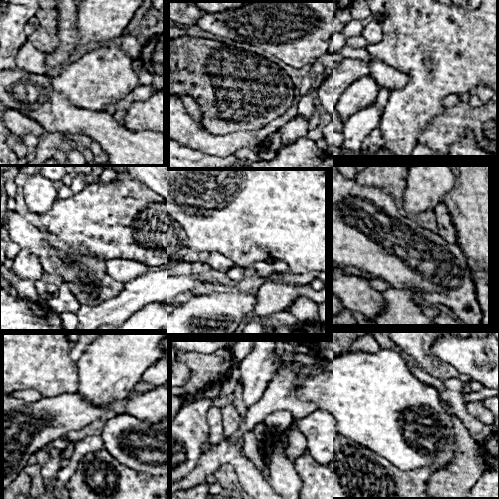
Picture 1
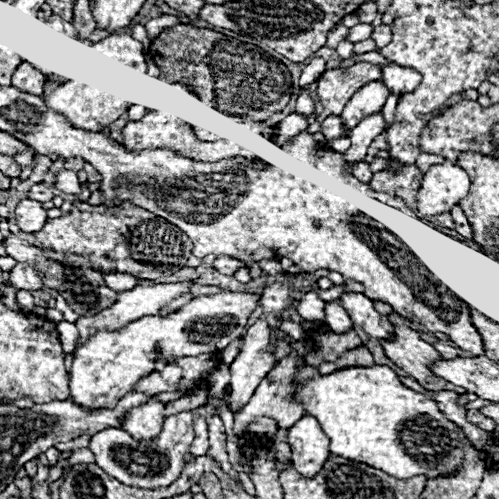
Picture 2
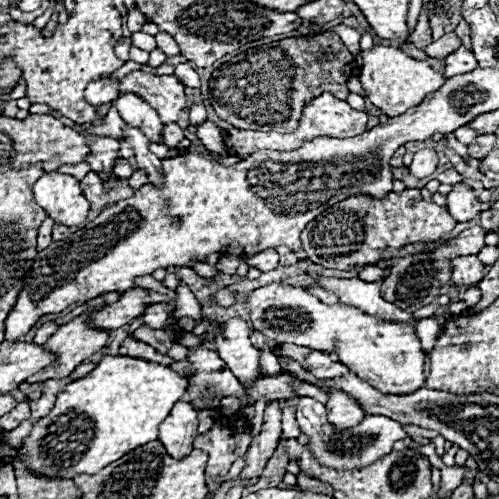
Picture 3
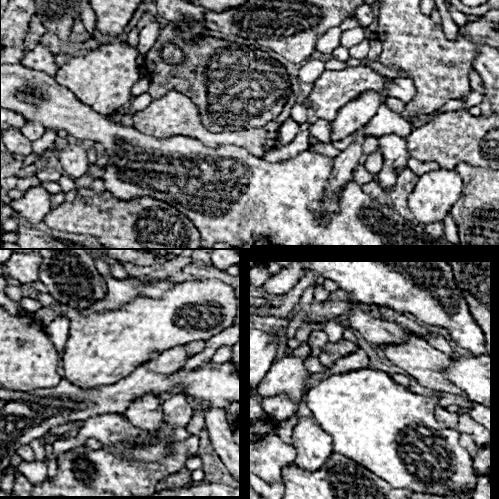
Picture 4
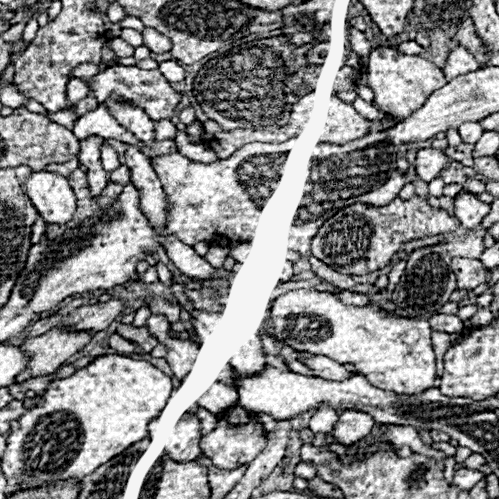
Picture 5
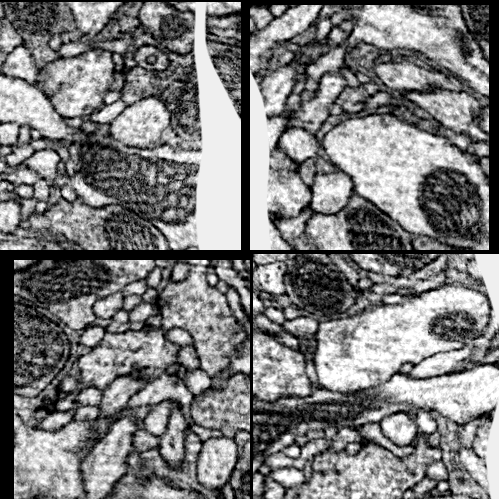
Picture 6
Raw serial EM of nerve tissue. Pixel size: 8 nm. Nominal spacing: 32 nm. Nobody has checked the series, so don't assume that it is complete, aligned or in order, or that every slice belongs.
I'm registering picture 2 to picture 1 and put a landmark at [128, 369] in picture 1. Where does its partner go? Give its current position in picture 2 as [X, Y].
[119, 377]

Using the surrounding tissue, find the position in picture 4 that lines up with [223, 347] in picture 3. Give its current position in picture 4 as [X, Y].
[265, 359]

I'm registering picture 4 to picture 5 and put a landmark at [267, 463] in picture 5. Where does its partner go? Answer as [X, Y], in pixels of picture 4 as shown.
[228, 455]

